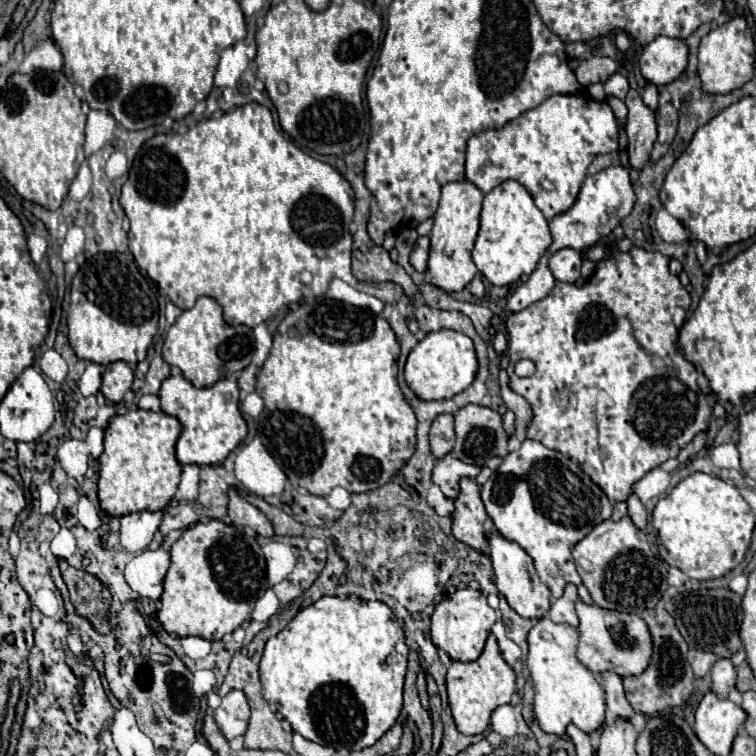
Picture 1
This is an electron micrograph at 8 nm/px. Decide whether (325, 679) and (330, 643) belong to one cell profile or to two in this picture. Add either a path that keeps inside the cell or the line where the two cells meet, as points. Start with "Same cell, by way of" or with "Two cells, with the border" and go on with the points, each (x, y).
Same cell, by way of (324, 677)

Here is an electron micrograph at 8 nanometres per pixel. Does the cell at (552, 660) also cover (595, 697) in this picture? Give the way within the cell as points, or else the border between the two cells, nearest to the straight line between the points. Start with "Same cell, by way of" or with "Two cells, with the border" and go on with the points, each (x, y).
Same cell, by way of (574, 674)

